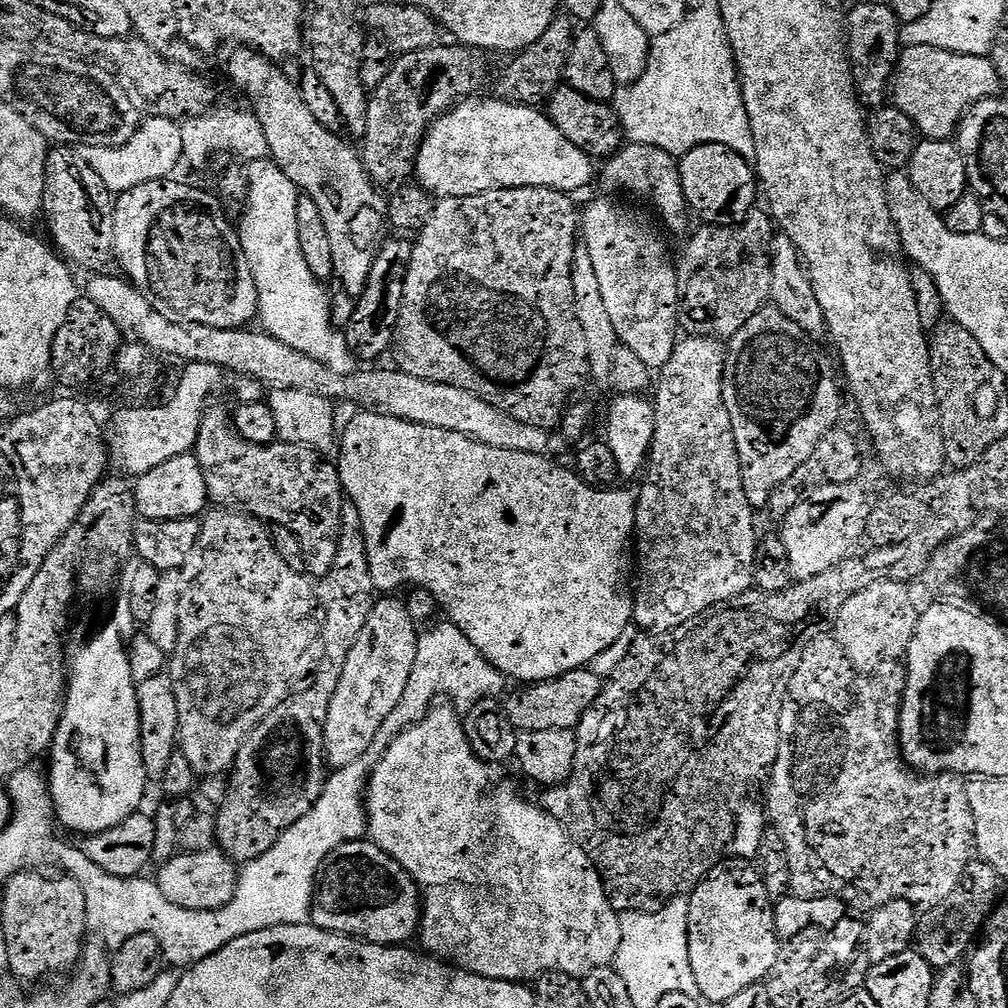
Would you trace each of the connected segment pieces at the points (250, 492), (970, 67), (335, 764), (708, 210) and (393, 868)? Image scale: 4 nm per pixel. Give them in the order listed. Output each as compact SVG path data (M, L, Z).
M237 433L232 435L228 448L232 452L216 452L212 456L208 444L195 446L194 455L205 476L209 501L223 511L241 512L272 526L286 526L302 542L307 575L322 578L330 574L338 554L340 519L346 503L337 465L327 464L321 453L302 445L252 444Z
M907 46L901 51L890 85L891 103L910 118L926 140L949 140L960 127L960 117L978 102L1001 95L998 70L988 56L963 56L934 46Z
M380 598L373 603L370 618L366 618L366 626L362 626L362 634L356 636L353 649L346 658L345 669L341 680L336 683L334 694L330 698L330 710L324 727L324 754L327 763L333 769L350 766L374 742L378 730L394 714L394 706L402 702L402 694L406 694L406 682L410 682L410 670L414 670L414 658L418 654L418 627L412 621L408 608L396 598Z
M703 144L679 157L682 190L689 209L715 227L732 227L744 221L758 200L758 177L753 165L734 150L717 144Z
M368 838L355 840L349 844L338 846L326 858L316 878L316 891L312 894L312 915L310 923L315 928L327 932L337 932L340 936L351 936L358 940L366 940L370 944L386 944L404 946L408 939L415 937L421 919L421 895L410 874L383 852Z

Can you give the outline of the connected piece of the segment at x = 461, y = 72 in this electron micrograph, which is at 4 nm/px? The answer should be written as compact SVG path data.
M437 44L426 50L401 53L382 84L369 95L368 124L360 144L361 160L373 184L385 193L398 191L411 179L429 124L461 100L475 95L486 76L484 58L477 51L460 44L449 45Z

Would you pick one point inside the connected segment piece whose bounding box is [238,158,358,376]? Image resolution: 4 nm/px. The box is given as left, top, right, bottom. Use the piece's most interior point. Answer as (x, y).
(293, 308)

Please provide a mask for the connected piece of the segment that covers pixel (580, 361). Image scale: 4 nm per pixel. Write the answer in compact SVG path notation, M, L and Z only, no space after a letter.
M495 188L489 192L482 194L474 194L466 198L443 198L433 207L429 218L423 224L418 235L415 237L416 245L412 248L412 256L407 257L408 272L404 278L404 293L402 294L400 313L397 318L397 326L394 341L394 353L396 352L396 360L399 371L410 374L419 380L429 380L434 383L444 383L446 386L460 387L462 390L469 391L470 394L476 395L480 399L484 399L490 406L497 407L498 410L504 411L508 415L512 415L518 422L529 423L530 426L551 429L551 424L559 425L562 417L565 415L566 409L569 407L572 395L579 390L584 384L584 375L589 375L590 365L588 362L588 347L586 346L586 334L584 333L584 326L582 323L581 313L576 311L576 295L574 294L574 282L572 281L572 262L574 254L578 247L578 229L581 227L582 220L578 215L578 208L576 212L576 204L571 195L566 192L559 192L558 190L550 190L549 188Z

